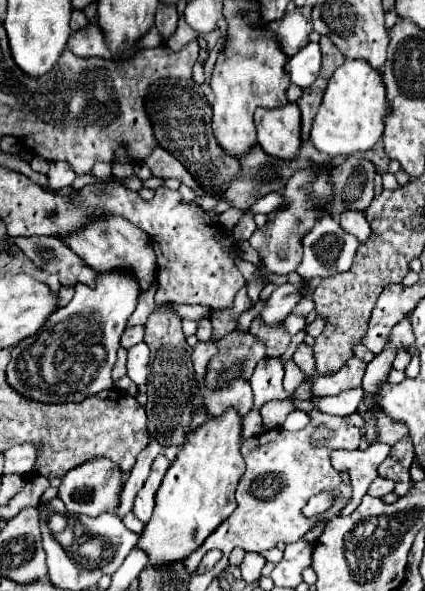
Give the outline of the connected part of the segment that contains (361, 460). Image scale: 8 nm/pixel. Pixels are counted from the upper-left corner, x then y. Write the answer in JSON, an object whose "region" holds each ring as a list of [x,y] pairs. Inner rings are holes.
{"region":[[[373,443],[369,445],[365,451],[351,451],[347,453],[347,463],[343,457],[343,465],[341,467],[341,457],[335,457],[335,469],[349,473],[351,483],[353,483],[353,497],[349,501],[349,505],[343,509],[341,516],[347,516],[359,503],[361,497],[367,493],[369,483],[377,477],[377,467],[383,463],[383,459],[389,455],[391,445],[387,443]]]}

